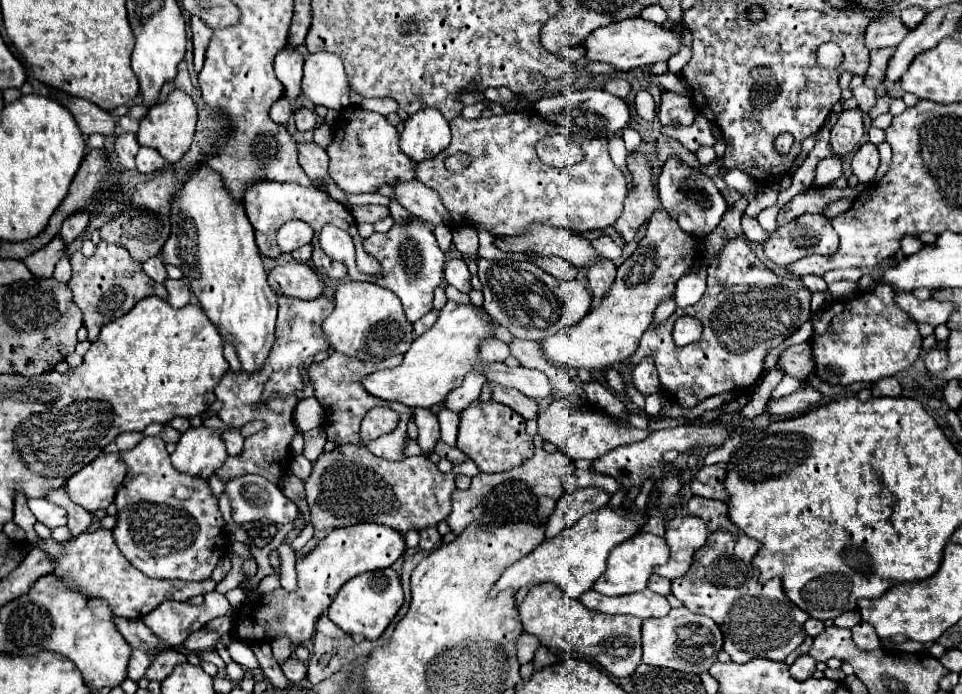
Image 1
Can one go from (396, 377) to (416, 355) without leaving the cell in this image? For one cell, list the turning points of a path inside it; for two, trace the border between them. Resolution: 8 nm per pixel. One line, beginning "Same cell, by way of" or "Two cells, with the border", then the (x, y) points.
Same cell, by way of (412, 371)

